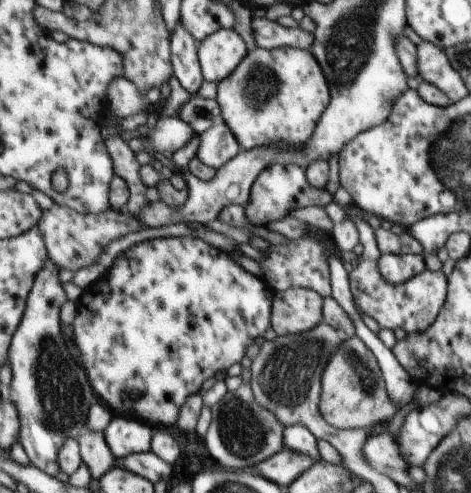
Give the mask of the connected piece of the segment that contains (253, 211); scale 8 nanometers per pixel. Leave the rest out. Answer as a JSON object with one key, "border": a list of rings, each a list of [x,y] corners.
{"border":[[[274,164],[267,166],[252,184],[250,197],[244,204],[247,220],[255,227],[263,227],[273,221],[280,221],[289,216],[296,208],[305,206],[325,207],[333,201],[332,195],[326,189],[313,188],[307,180],[305,171],[297,165]]]}

